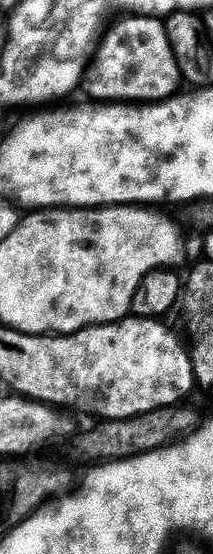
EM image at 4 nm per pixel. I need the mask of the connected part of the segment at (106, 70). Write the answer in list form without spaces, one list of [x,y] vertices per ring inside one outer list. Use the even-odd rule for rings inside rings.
[[[126,17],[122,20],[124,20],[123,23],[115,22],[113,26],[111,26],[109,30],[107,30],[105,34],[103,34],[101,42],[98,44],[97,50],[94,52],[93,58],[89,60],[88,66],[85,68],[84,90],[86,89],[87,93],[90,94],[92,98],[94,98],[91,100],[125,101],[127,104],[130,105],[138,105],[141,104],[143,101],[145,101],[146,103],[161,103],[162,100],[169,99],[179,94],[180,87],[178,87],[178,83],[181,84],[183,82],[183,77],[180,73],[180,69],[176,65],[176,57],[172,53],[172,45],[170,44],[170,42],[168,41],[168,37],[166,36],[165,22],[163,22],[161,18],[141,17]]]

